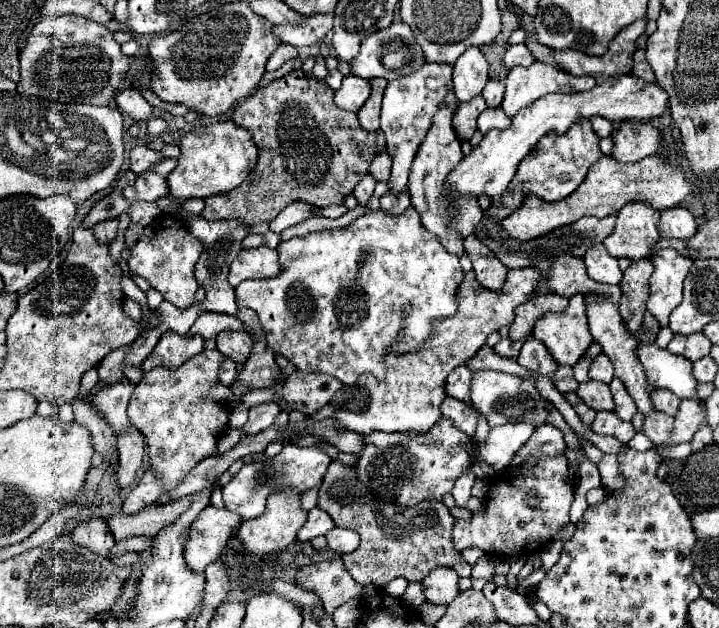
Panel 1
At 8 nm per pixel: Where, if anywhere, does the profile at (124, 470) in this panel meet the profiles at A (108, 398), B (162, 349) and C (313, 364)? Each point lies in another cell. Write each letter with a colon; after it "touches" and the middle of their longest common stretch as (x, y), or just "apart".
A: touches (124, 429)
B: apart
C: apart

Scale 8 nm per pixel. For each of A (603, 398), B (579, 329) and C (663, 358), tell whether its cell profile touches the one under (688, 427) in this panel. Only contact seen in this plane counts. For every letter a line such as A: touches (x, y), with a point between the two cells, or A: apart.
A: apart
B: apart
C: touches (690, 397)

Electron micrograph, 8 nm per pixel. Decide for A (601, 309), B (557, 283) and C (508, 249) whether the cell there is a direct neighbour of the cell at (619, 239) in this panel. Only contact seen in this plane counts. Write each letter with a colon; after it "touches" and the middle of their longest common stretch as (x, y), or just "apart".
A: apart
B: apart
C: touches (612, 229)

